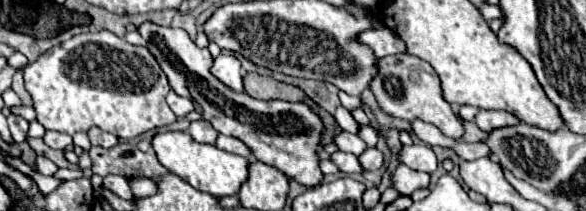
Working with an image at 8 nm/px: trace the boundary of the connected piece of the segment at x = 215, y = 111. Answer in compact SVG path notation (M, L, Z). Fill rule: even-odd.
M143 22L139 34L147 40L149 52L157 58L159 66L169 78L171 88L179 96L187 96L193 100L195 110L201 112L205 120L213 124L219 134L235 136L243 140L257 160L263 164L275 166L287 176L295 178L303 186L315 186L321 182L323 174L319 170L319 158L315 154L319 146L319 136L323 124L313 110L301 102L283 102L283 100L255 100L245 92L233 92L225 84L221 84L211 72L213 58L207 48L197 48L195 42L181 28L157 26L153 22Z

